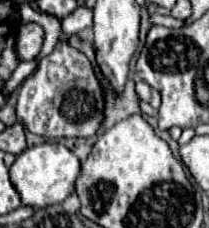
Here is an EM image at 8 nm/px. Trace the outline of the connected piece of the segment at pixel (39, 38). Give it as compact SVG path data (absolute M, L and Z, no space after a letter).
M35 22L23 24L17 32L17 54L21 60L31 60L39 54L43 44L43 28Z

